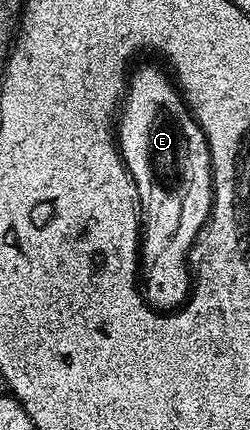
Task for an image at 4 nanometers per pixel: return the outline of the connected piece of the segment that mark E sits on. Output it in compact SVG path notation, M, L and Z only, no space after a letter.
M143 64L134 72L135 69L130 73L121 101L121 115L117 120L117 143L139 195L139 266L143 299L152 308L167 314L178 309L186 301L193 283L193 273L189 267L191 248L199 236L199 231L207 225L213 199L211 155L198 120L184 103L183 93L173 83L172 77L166 71L163 73L155 64Z

